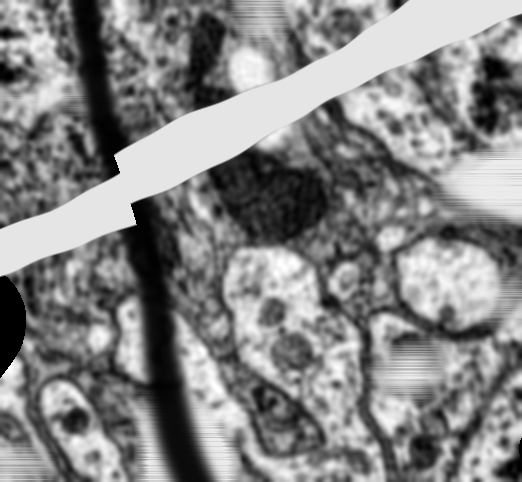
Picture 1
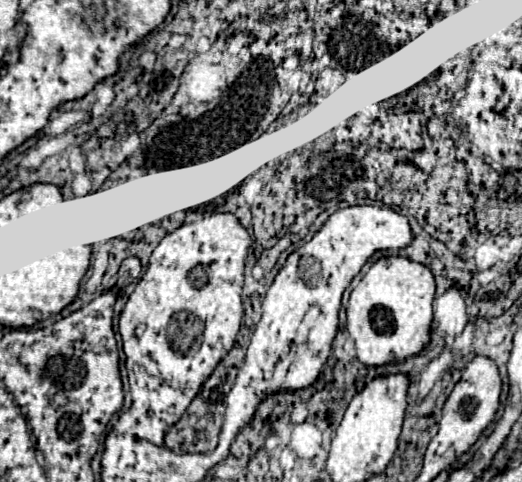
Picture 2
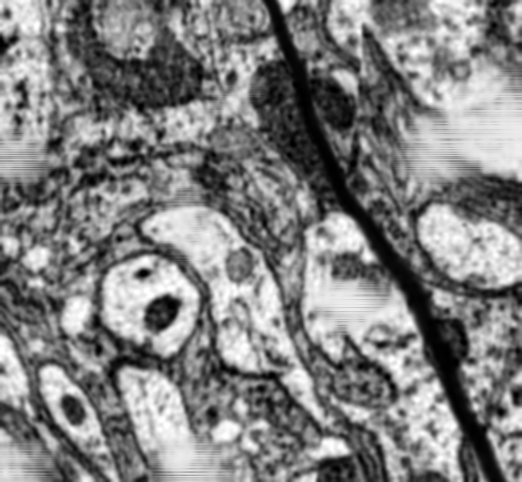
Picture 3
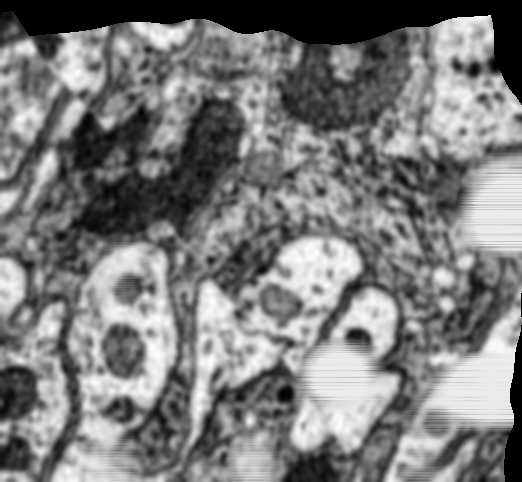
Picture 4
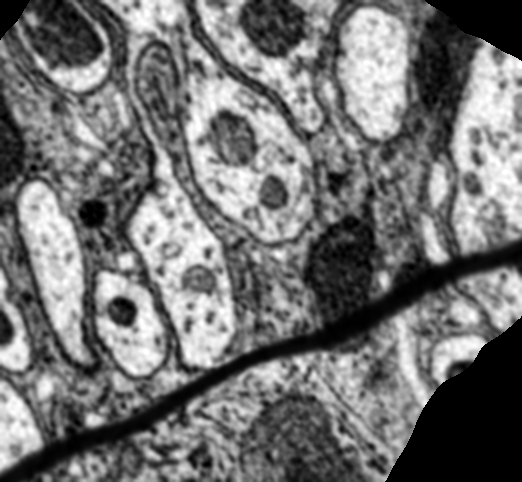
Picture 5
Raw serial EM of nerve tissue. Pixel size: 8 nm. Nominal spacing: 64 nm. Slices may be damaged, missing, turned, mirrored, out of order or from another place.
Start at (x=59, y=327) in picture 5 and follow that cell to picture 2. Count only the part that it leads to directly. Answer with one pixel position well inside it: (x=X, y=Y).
(x=365, y=442)

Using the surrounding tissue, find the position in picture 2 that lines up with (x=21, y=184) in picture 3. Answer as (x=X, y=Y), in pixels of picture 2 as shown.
(x=514, y=185)

